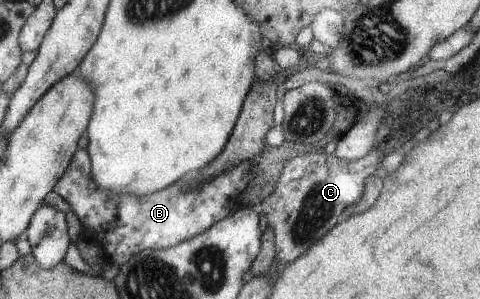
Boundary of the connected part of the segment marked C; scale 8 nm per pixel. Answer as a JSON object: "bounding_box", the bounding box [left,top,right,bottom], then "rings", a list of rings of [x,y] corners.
{"bounding_box":[257,149,382,264],"rings":[[[371,149],[353,162],[315,152],[292,156],[283,164],[275,190],[257,204],[259,211],[265,214],[266,226],[273,230],[275,264],[287,264],[301,256],[347,214],[348,207],[359,200],[367,176],[382,167],[377,158],[379,156]]]}

